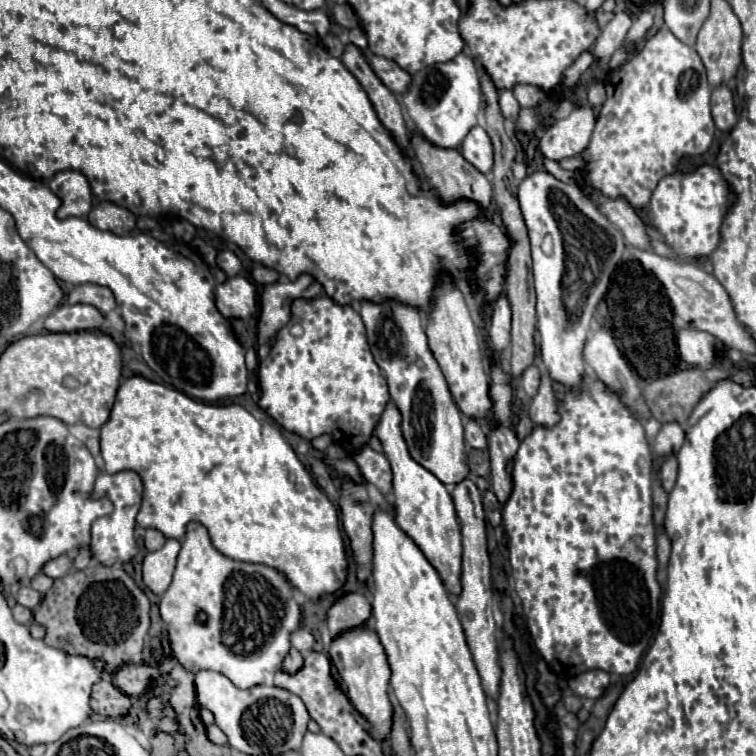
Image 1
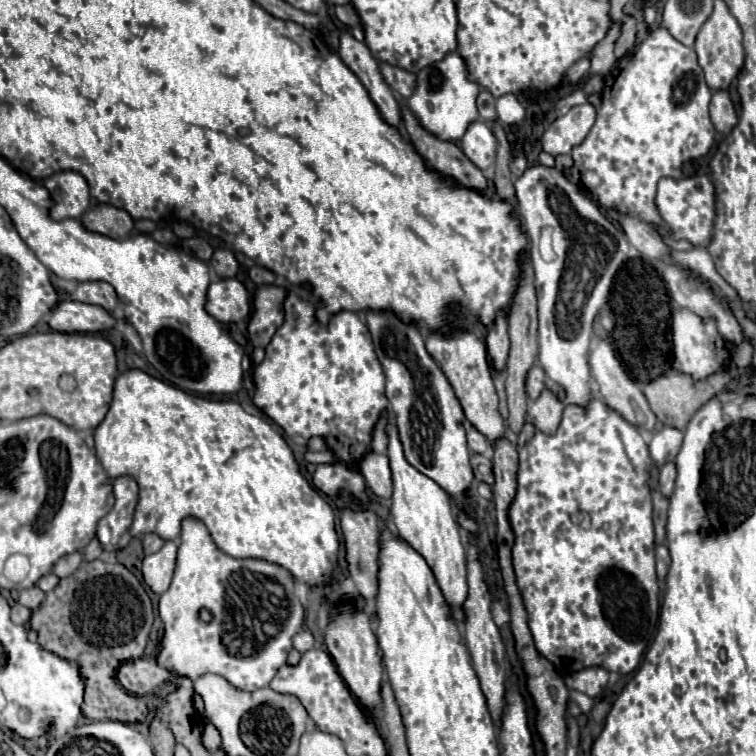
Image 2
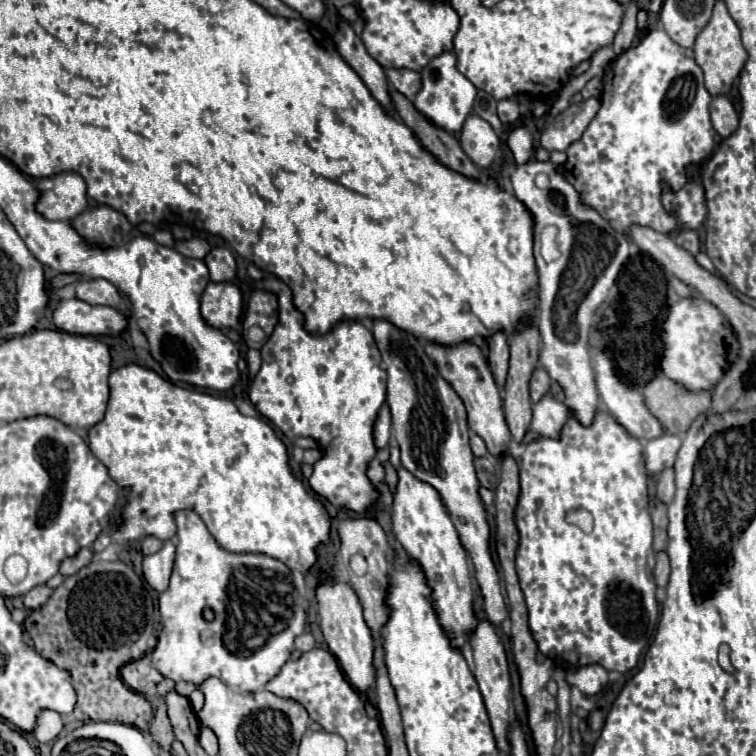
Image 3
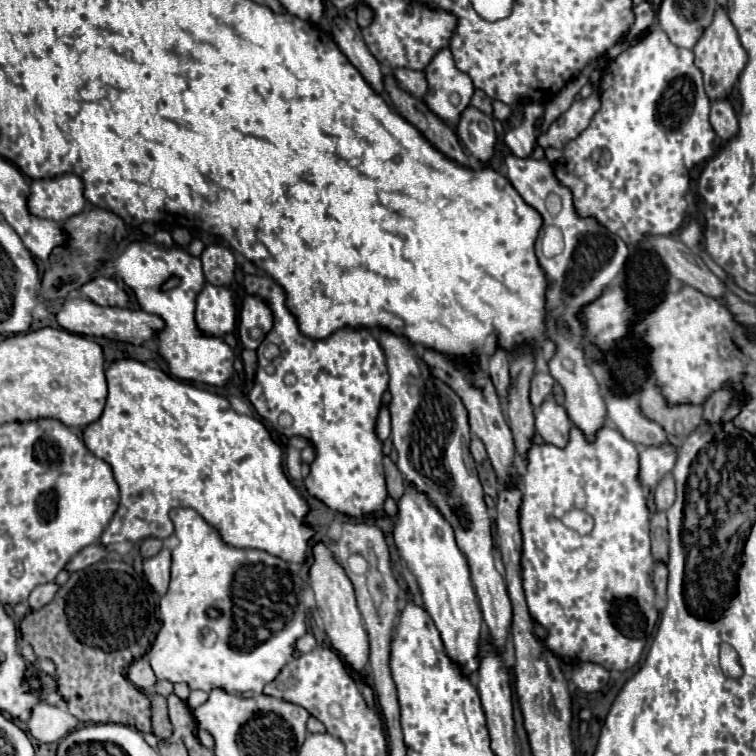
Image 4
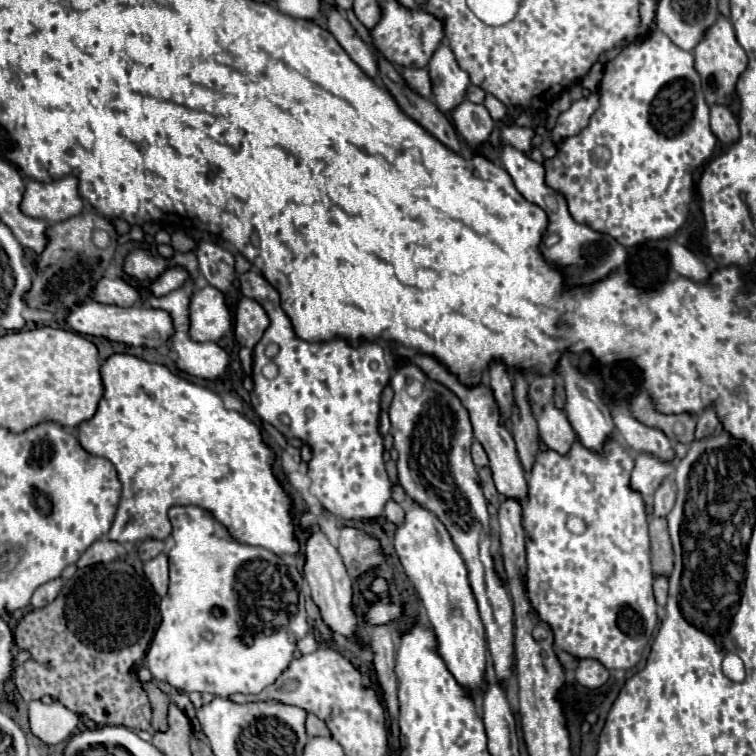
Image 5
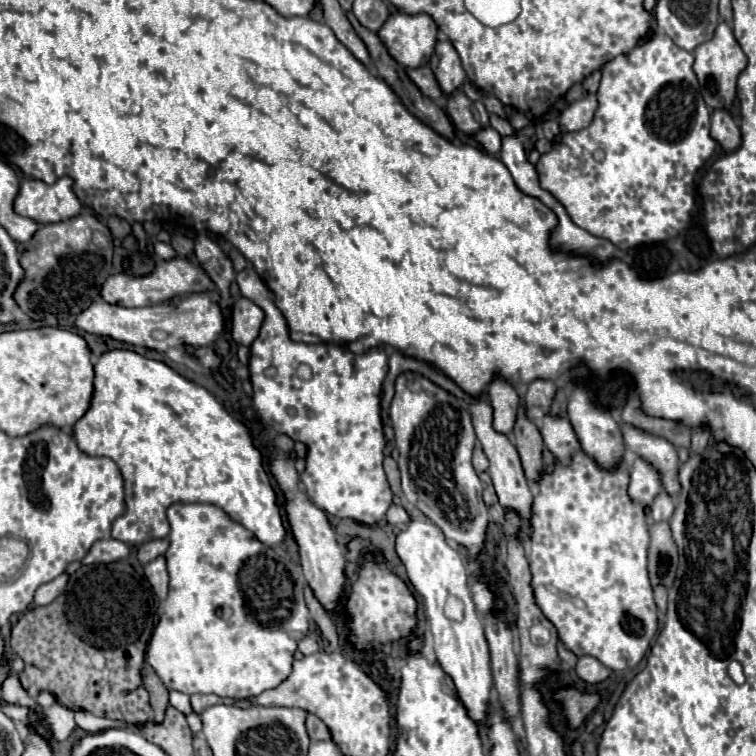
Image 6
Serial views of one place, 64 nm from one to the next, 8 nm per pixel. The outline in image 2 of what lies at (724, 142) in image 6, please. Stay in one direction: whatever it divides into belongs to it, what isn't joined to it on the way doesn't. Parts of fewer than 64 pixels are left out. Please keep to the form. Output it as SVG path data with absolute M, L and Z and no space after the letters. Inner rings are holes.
M718 90L712 94L712 102L710 102L710 118L716 126L716 130L720 134L730 134L732 128L736 126L738 122L738 116L736 116L736 110L732 106L732 100L728 96L726 90Z

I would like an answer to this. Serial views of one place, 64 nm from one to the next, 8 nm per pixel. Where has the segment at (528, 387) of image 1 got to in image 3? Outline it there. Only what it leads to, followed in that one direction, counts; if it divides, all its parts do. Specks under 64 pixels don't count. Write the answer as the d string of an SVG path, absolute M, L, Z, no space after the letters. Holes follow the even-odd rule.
M536 368L530 380L530 398L532 402L538 402L546 392L550 390L550 376L544 368Z

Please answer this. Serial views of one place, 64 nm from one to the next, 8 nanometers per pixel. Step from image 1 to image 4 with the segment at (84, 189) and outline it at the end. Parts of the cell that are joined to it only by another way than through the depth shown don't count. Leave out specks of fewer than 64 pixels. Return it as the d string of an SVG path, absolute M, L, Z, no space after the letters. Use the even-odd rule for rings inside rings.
M74 174L58 176L52 180L34 180L30 184L28 210L38 218L64 222L84 208L82 180Z

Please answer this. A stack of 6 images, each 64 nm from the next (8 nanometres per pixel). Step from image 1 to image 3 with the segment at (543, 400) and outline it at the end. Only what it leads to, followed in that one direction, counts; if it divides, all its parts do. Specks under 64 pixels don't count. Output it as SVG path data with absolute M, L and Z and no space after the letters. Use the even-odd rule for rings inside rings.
M546 394L540 402L532 406L532 426L530 430L538 432L544 438L558 438L562 426L568 420L568 408L562 402L556 402L550 394Z

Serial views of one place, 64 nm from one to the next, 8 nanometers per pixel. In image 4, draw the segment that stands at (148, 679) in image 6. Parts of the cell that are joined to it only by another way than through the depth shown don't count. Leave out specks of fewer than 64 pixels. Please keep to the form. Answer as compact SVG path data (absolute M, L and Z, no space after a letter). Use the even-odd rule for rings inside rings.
M154 692L150 694L150 702L152 702L152 732L156 734L156 738L164 740L172 732L172 724L168 720L168 710L166 710L166 698Z

